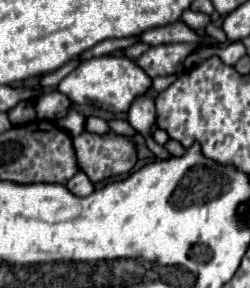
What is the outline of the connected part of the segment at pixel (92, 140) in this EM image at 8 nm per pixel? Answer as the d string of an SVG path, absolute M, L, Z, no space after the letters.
M84 131L80 137L74 137L74 149L80 169L90 177L92 183L126 175L136 163L134 145L126 137L112 131L106 135Z

